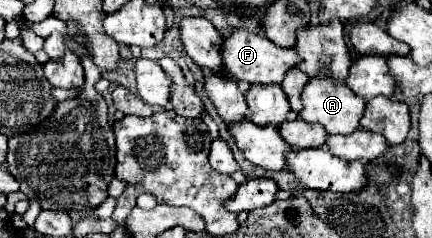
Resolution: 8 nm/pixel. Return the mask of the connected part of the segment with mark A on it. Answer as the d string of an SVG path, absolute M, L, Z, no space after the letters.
M326 73L308 81L302 93L302 103L304 103L304 109L300 117L308 123L320 123L330 135L354 133L360 127L358 121L362 117L362 109L366 109L366 101L362 97L356 97L348 85L336 85Z

